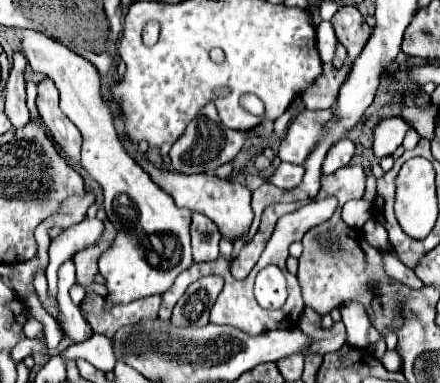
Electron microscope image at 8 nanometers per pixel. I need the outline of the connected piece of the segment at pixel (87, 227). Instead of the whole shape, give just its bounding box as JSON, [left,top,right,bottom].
[47,216,103,296]

